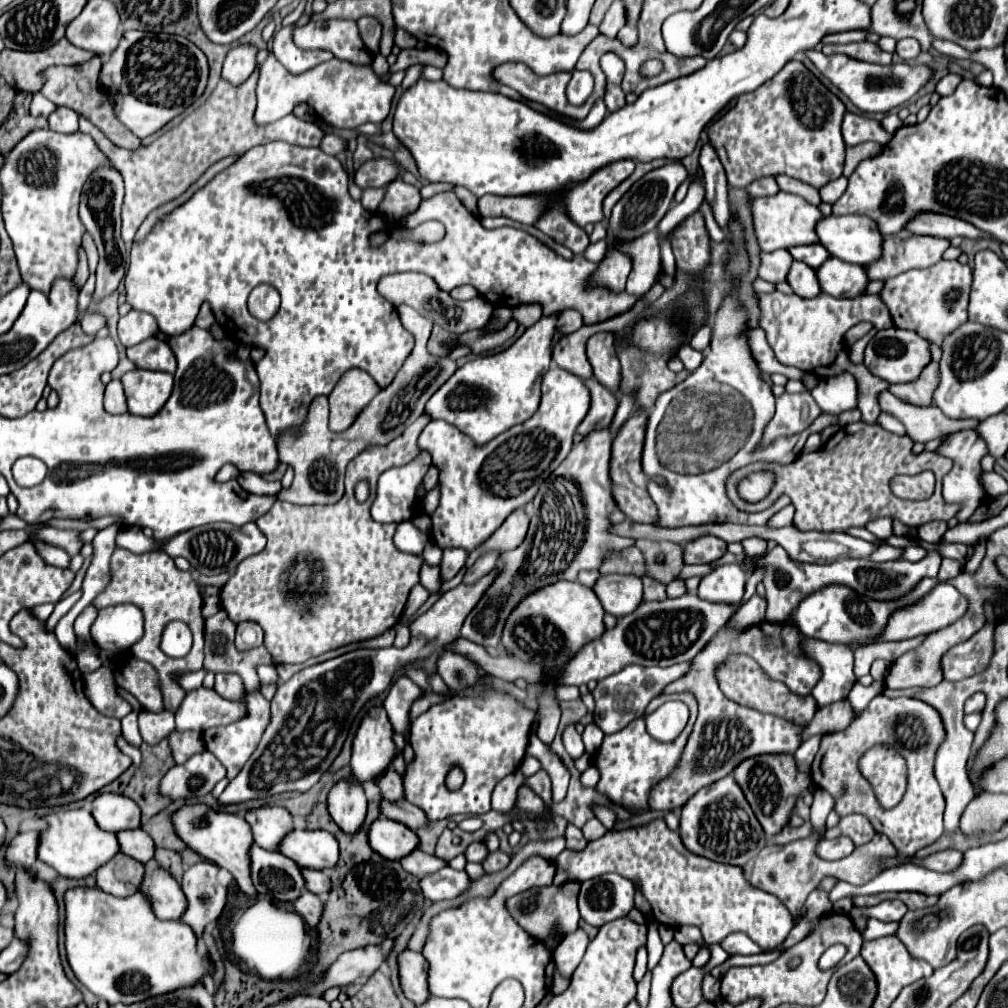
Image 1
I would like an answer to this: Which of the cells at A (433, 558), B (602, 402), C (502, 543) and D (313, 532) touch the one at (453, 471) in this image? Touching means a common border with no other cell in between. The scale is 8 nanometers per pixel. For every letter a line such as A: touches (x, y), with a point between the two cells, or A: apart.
A: touches (436, 544)
B: touches (590, 404)
C: touches (496, 529)
D: touches (420, 434)

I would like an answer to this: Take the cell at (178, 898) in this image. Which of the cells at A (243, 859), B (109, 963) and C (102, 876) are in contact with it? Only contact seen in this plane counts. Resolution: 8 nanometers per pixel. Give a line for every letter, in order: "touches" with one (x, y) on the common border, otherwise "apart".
A: apart
B: touches (153, 908)
C: touches (143, 878)

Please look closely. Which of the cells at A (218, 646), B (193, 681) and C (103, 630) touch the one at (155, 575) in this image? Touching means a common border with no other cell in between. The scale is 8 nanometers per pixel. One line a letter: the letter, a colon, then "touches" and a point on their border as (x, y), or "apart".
A: touches (204, 638)
B: touches (186, 673)
C: touches (143, 618)

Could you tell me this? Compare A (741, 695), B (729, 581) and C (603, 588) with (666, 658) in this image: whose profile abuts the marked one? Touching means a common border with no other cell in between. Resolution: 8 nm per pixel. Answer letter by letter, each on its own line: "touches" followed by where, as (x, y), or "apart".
A: apart
B: touches (714, 602)
C: touches (631, 612)

